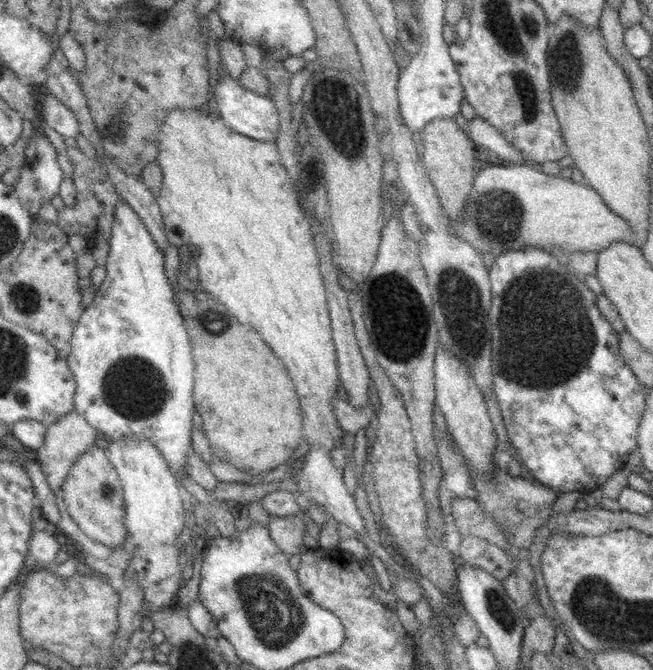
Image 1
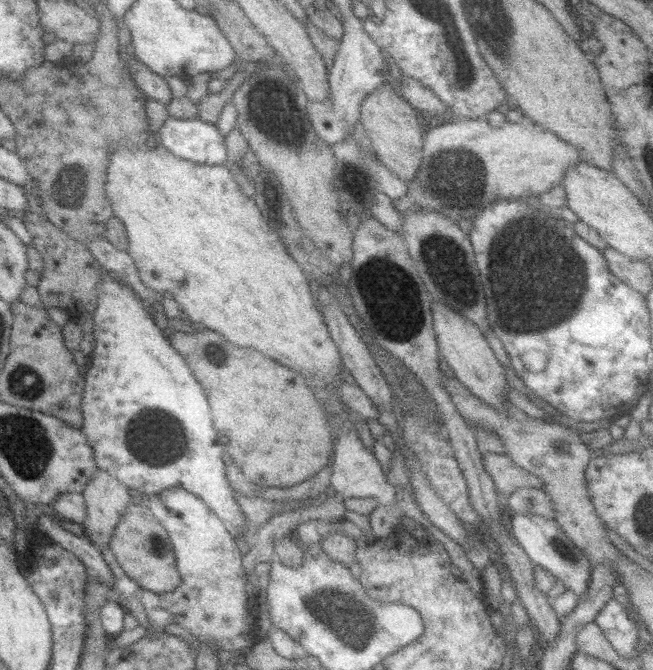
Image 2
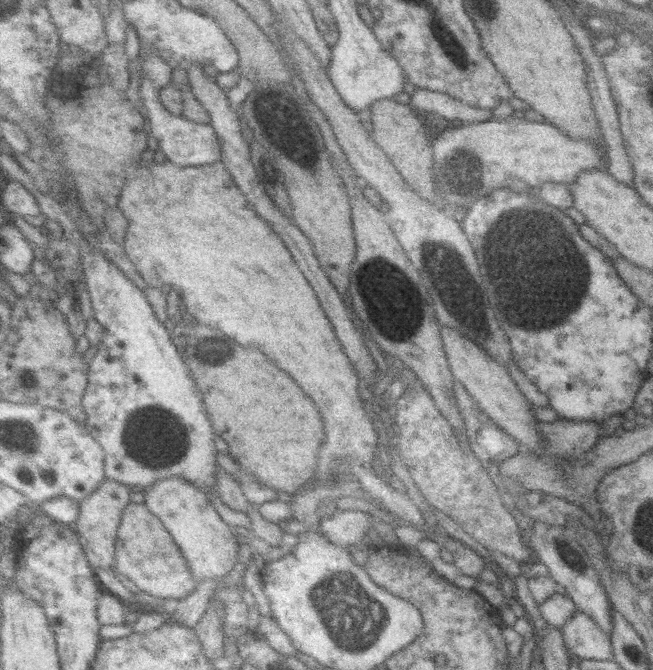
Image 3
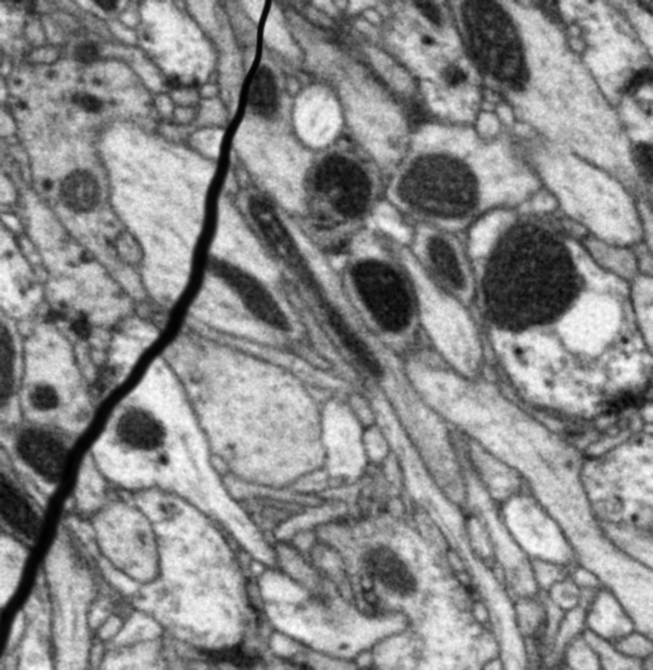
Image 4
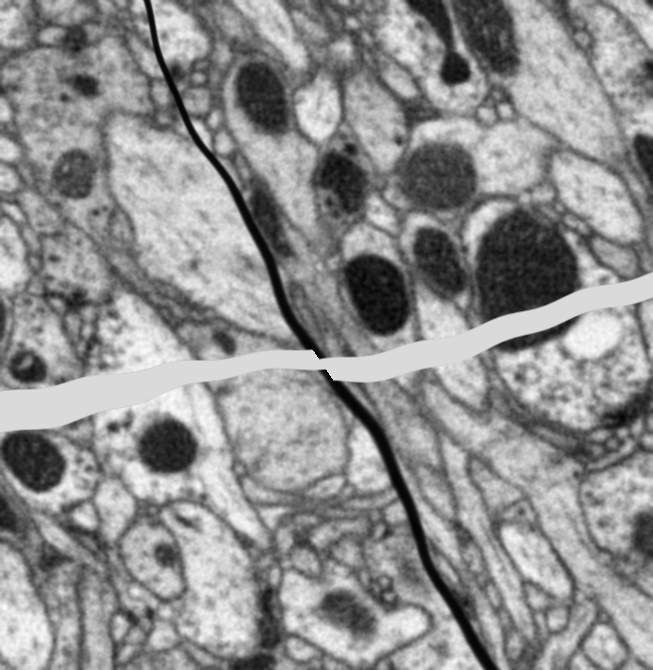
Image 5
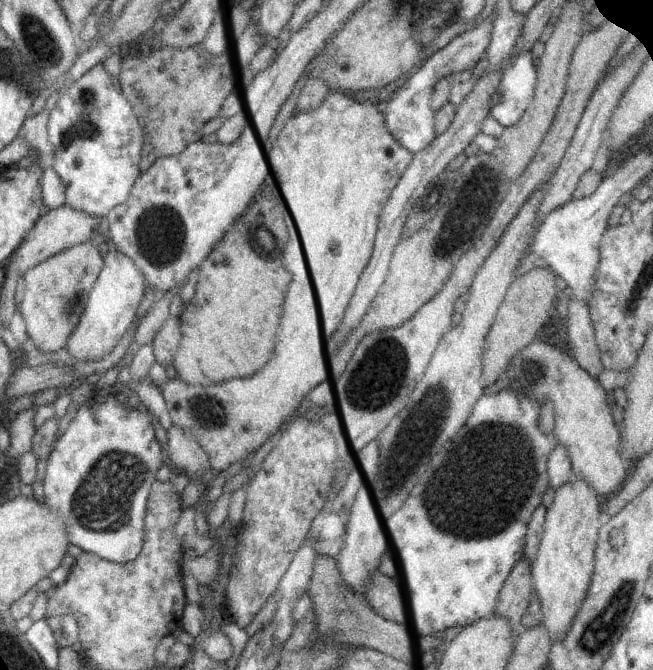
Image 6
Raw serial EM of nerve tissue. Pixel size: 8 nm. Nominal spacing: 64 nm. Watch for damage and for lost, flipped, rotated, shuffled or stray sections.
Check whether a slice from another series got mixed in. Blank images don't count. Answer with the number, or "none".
none

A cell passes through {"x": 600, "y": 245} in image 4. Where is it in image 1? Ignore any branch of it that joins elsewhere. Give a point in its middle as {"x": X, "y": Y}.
{"x": 643, "y": 364}

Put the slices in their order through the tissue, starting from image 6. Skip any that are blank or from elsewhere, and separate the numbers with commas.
6, 3, 1, 2, 5, 4

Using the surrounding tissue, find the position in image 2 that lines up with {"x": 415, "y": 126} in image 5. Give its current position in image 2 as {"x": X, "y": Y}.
{"x": 428, "y": 133}

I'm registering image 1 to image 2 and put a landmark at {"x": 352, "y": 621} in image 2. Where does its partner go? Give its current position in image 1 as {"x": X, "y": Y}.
{"x": 275, "y": 617}

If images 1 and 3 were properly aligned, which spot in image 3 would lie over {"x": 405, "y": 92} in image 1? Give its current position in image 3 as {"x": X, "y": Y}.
{"x": 337, "y": 80}

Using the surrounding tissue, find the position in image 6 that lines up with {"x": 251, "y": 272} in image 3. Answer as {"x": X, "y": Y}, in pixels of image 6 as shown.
{"x": 331, "y": 242}

